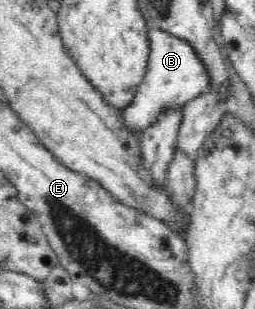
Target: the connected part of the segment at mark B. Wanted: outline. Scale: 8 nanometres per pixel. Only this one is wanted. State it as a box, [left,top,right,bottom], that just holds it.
[124,18,212,130]

